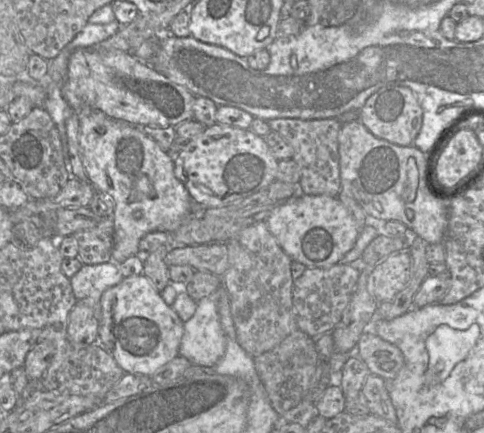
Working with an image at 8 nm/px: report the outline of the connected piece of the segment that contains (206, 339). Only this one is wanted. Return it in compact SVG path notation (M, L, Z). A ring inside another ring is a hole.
M217 289L212 294L200 300L194 315L184 322L184 333L179 355L187 358L192 365L212 367L225 353L226 338L218 312L219 299L220 290Z

